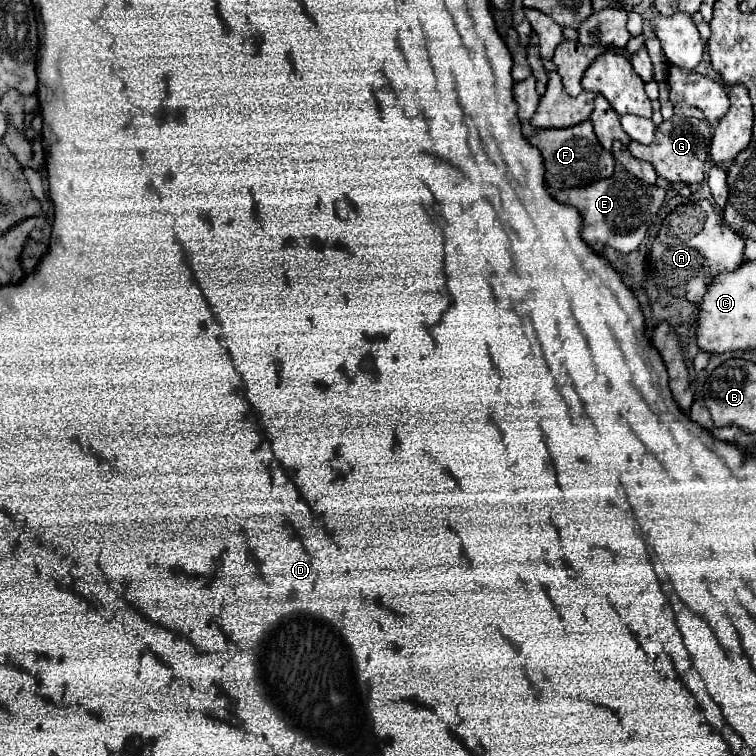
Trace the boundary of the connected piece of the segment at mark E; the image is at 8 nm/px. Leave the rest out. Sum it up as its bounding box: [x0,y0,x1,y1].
[553,170,665,254]

